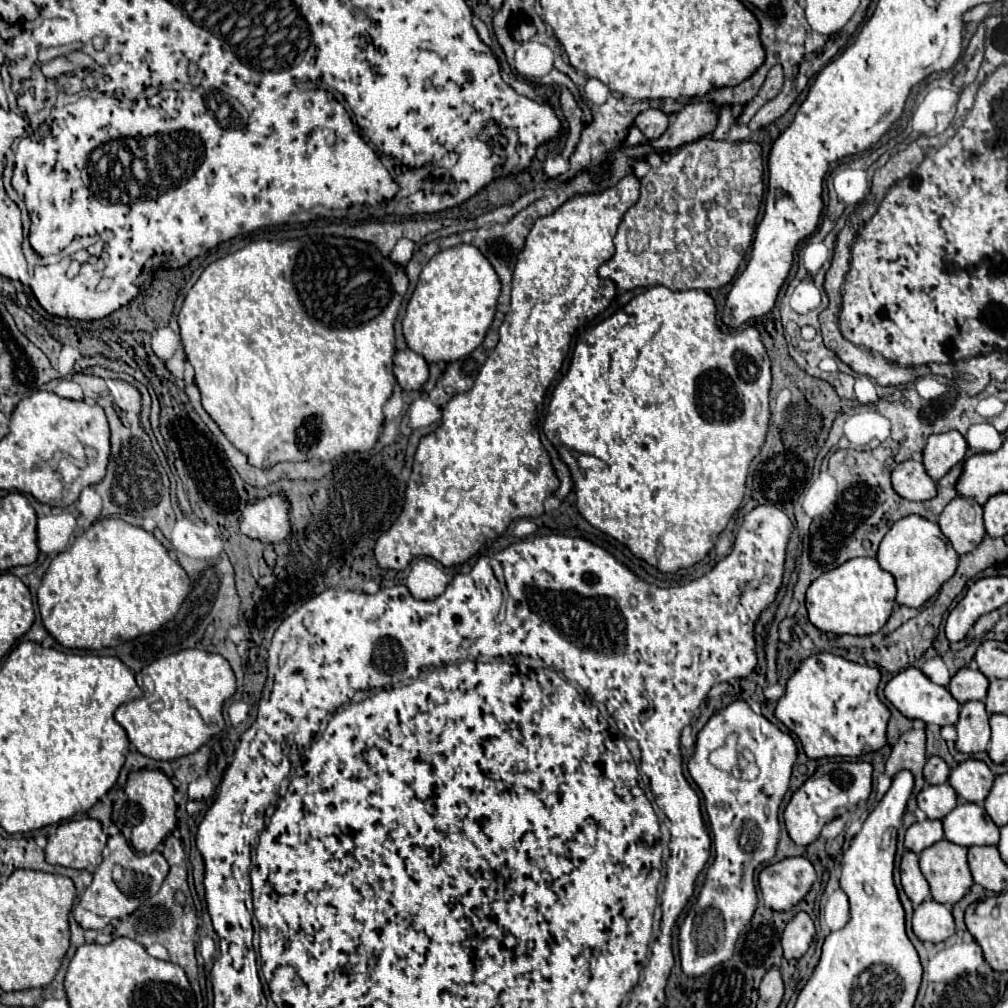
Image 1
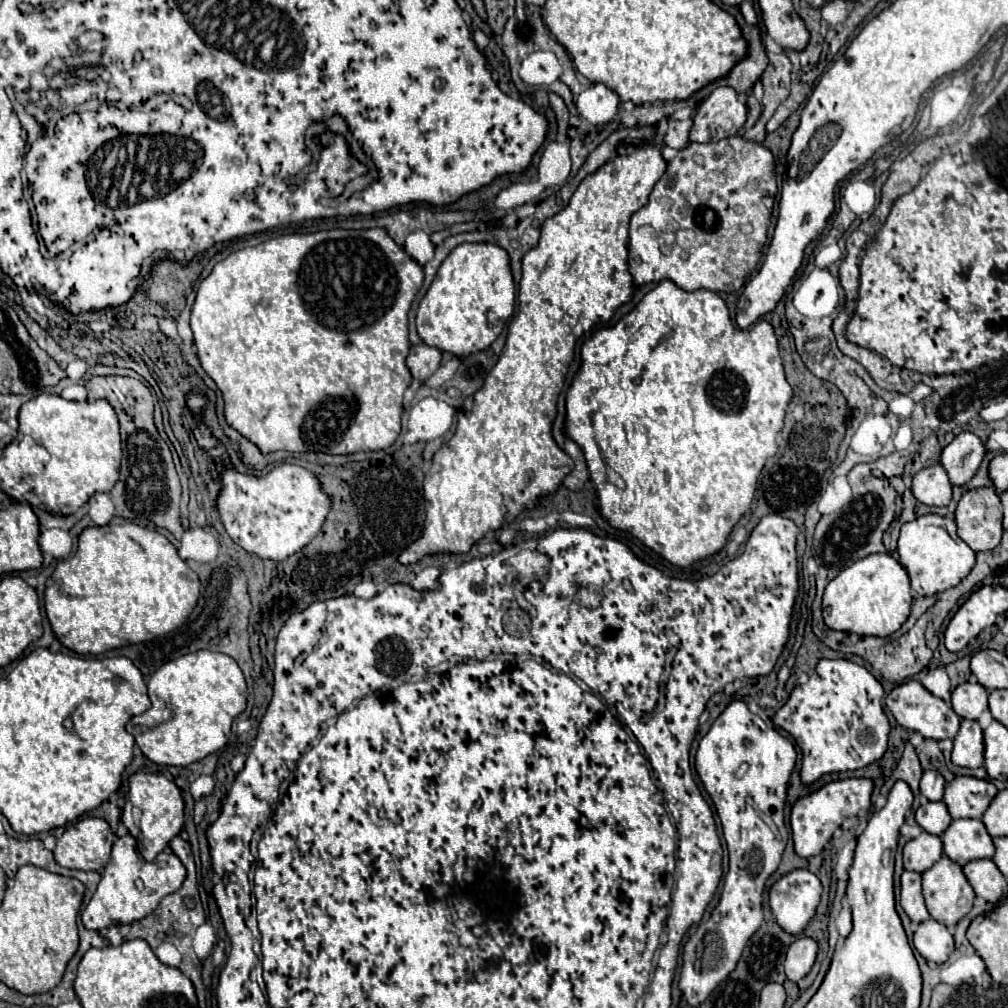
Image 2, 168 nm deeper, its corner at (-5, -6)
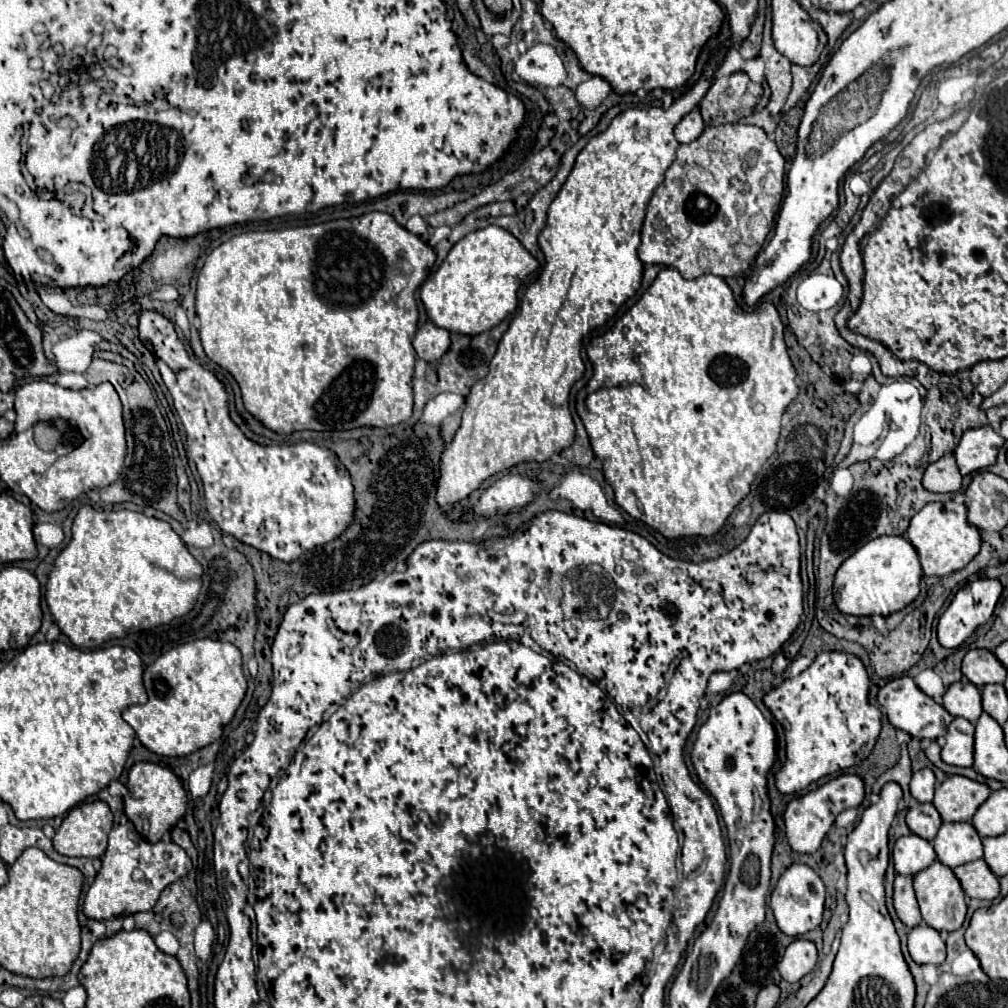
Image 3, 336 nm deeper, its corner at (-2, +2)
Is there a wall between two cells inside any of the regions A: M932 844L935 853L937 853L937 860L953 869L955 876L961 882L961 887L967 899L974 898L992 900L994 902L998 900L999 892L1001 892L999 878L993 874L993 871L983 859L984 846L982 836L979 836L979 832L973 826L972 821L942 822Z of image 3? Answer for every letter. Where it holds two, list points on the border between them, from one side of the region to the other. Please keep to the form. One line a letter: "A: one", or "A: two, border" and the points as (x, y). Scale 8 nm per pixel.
A: two, border (982, 859), (972, 859), (952, 868)

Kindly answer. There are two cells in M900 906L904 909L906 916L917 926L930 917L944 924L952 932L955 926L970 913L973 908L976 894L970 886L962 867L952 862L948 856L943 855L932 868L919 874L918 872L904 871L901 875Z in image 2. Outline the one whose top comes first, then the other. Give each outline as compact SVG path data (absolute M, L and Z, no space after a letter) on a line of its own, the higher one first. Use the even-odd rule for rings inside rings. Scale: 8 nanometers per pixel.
M943 855L932 868L928 868L922 873L921 878L922 895L924 895L928 913L936 922L944 924L952 932L955 926L971 912L976 897L972 886L962 872L962 867L956 862L952 862L948 856Z
M904 871L901 876L900 906L902 906L914 927L931 917L926 908L924 895L922 895L921 874Z

